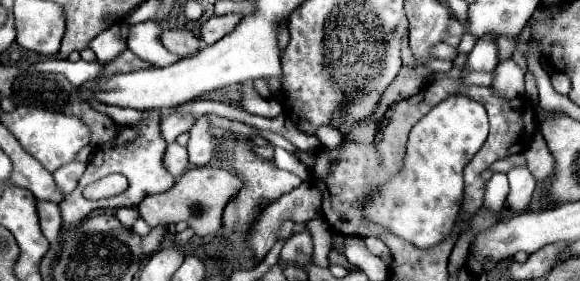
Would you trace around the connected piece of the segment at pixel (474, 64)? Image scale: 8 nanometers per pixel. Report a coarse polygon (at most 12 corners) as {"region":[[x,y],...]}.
{"region":[[485,33],[469,53],[469,71],[493,71],[499,63],[495,33]]}

